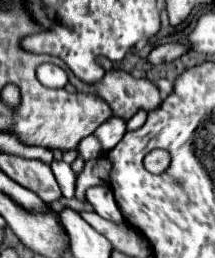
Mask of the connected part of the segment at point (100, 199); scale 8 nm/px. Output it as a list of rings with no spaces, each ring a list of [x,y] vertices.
[[[93,186],[87,190],[85,198],[93,204],[95,212],[107,220],[115,220],[115,222],[123,222],[123,214],[117,208],[117,202],[113,198],[113,192],[109,190],[109,186]]]

